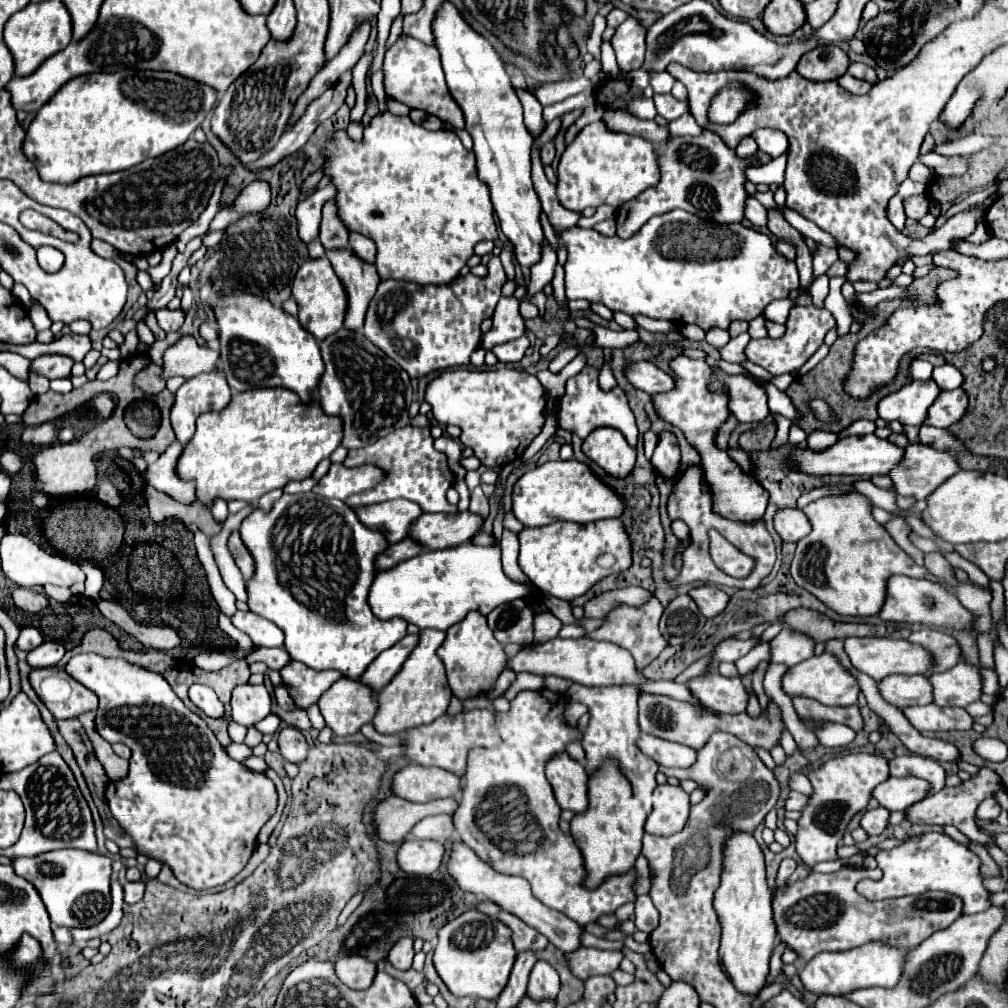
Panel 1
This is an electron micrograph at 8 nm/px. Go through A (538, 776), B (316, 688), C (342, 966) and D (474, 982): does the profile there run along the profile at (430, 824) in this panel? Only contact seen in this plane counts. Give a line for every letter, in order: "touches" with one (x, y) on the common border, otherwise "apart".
A: touches (453, 825)
B: apart
C: apart
D: apart

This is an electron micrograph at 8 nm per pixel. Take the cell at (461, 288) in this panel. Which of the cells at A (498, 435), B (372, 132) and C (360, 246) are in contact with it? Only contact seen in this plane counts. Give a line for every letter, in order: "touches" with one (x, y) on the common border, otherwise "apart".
A: touches (455, 368)
B: touches (417, 283)
C: apart

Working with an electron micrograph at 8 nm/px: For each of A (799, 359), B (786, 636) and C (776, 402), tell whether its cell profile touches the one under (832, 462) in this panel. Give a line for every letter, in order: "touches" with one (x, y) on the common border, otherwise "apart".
A: apart
B: apart
C: apart

